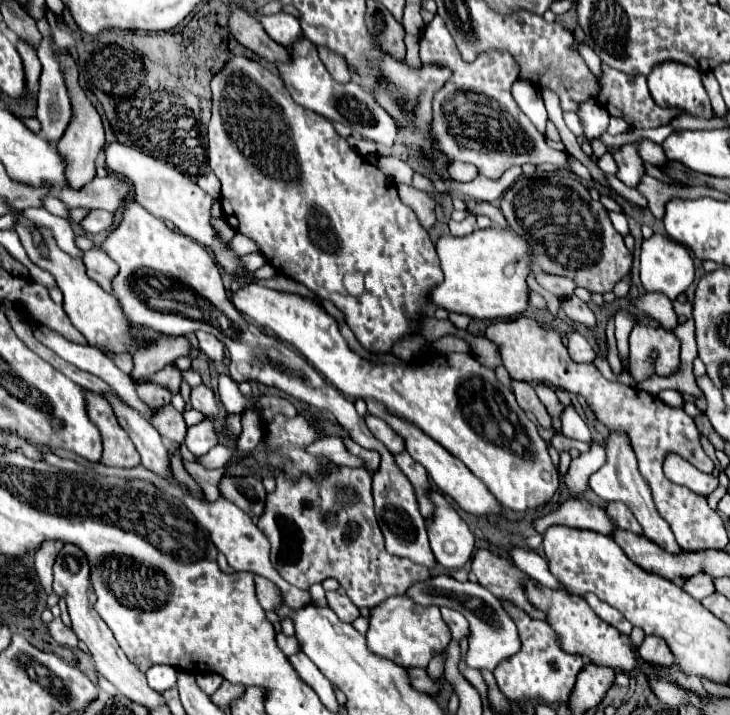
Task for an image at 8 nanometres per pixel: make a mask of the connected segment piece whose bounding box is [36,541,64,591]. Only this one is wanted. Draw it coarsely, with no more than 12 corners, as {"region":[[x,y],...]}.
{"region":[[44,541],[36,551],[36,573],[52,589],[52,565],[62,541]]}

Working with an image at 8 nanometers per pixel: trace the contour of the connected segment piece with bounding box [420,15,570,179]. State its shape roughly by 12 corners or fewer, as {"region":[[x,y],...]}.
{"region":[[444,21],[420,59],[452,71],[432,99],[432,141],[500,179],[514,165],[570,167],[510,95],[508,51],[464,63]]}

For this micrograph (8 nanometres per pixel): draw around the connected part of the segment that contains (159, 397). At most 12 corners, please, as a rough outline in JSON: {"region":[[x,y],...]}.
{"region":[[158,383],[138,387],[146,405],[170,405],[172,391]]}

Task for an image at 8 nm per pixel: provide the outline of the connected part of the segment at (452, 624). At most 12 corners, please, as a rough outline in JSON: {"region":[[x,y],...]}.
{"region":[[442,609],[442,617],[460,641],[469,636],[468,621],[454,609]]}

